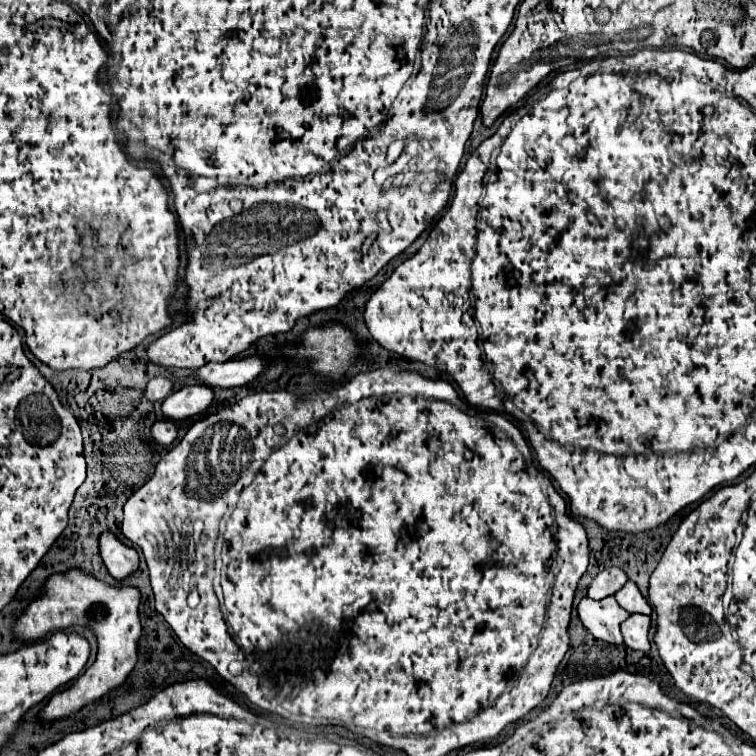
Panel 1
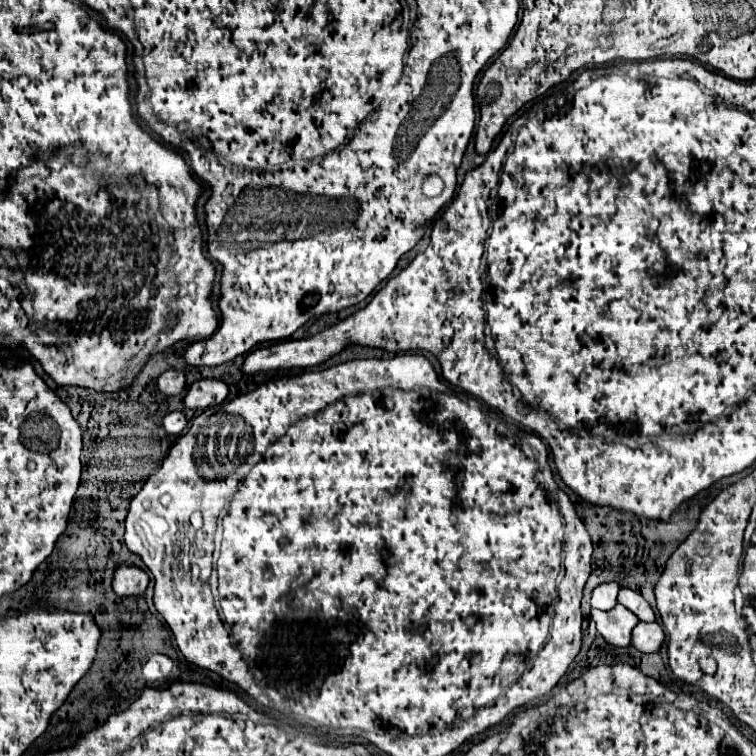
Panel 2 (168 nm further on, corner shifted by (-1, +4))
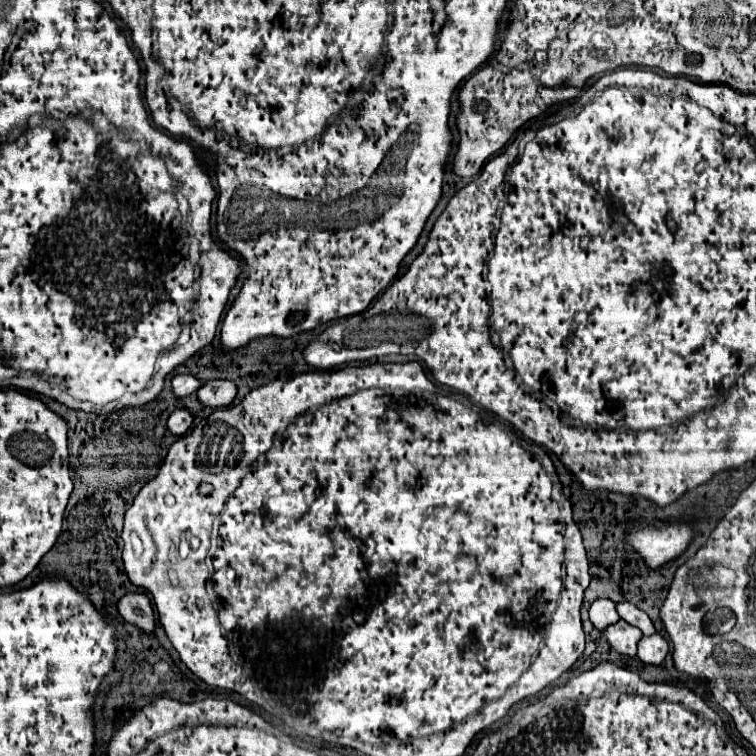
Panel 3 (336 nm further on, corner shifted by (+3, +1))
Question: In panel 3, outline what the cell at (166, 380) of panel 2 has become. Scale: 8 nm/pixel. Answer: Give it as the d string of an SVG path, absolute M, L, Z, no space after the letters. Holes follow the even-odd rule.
M174 375L170 385L172 385L172 393L176 397L188 397L188 395L196 393L202 383L192 375Z

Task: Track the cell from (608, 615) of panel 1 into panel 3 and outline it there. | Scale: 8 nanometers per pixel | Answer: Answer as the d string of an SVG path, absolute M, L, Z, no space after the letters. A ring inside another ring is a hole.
M618 621L614 625L608 625L602 635L606 637L606 641L618 651L618 653L624 653L624 655L630 655L634 657L636 655L636 643L640 641L642 633L638 629L634 629L634 625L626 623L626 621Z

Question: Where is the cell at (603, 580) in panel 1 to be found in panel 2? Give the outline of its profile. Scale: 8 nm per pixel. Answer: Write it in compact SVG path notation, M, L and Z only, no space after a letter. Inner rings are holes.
M604 582L592 592L592 608L598 610L612 610L616 606L616 596L618 596L620 586L616 582Z

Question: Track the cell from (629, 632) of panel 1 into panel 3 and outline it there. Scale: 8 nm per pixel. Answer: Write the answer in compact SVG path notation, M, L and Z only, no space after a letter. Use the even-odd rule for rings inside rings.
M658 633L644 635L638 643L638 659L650 665L660 665L668 653L668 643Z

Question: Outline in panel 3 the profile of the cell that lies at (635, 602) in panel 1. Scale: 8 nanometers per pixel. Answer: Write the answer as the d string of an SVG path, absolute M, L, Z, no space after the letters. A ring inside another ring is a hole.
M620 601L620 603L616 605L616 609L618 609L618 615L620 615L624 621L628 621L628 623L634 625L634 627L638 627L644 635L652 635L652 633L654 633L654 625L652 625L650 617L648 617L644 611L640 611L634 603L630 603L630 601Z

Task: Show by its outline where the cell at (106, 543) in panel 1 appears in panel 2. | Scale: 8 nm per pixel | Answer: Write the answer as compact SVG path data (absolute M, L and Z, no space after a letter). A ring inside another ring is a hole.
M120 566L114 574L114 592L122 598L126 596L142 596L148 588L148 574L136 566Z

